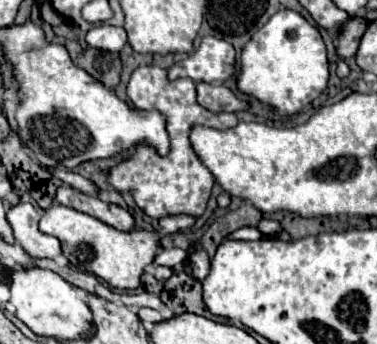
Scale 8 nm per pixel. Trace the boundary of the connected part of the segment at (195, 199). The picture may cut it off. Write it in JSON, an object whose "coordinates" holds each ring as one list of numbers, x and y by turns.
{"coordinates":[[140,66,134,70,128,82,128,98,138,110,158,110,166,118,166,132,170,136,170,152,160,156,158,150,146,142,138,144,134,152,120,164,108,170,108,184,122,192,132,192,136,204,150,218,162,218,168,214,192,214,202,216,206,202,216,184,212,172,202,164,190,144,190,132,196,124,210,126,216,130,230,130,238,124,234,114,212,114,196,102,196,86,188,78,178,78,178,82,166,82,166,70,158,66]]}

